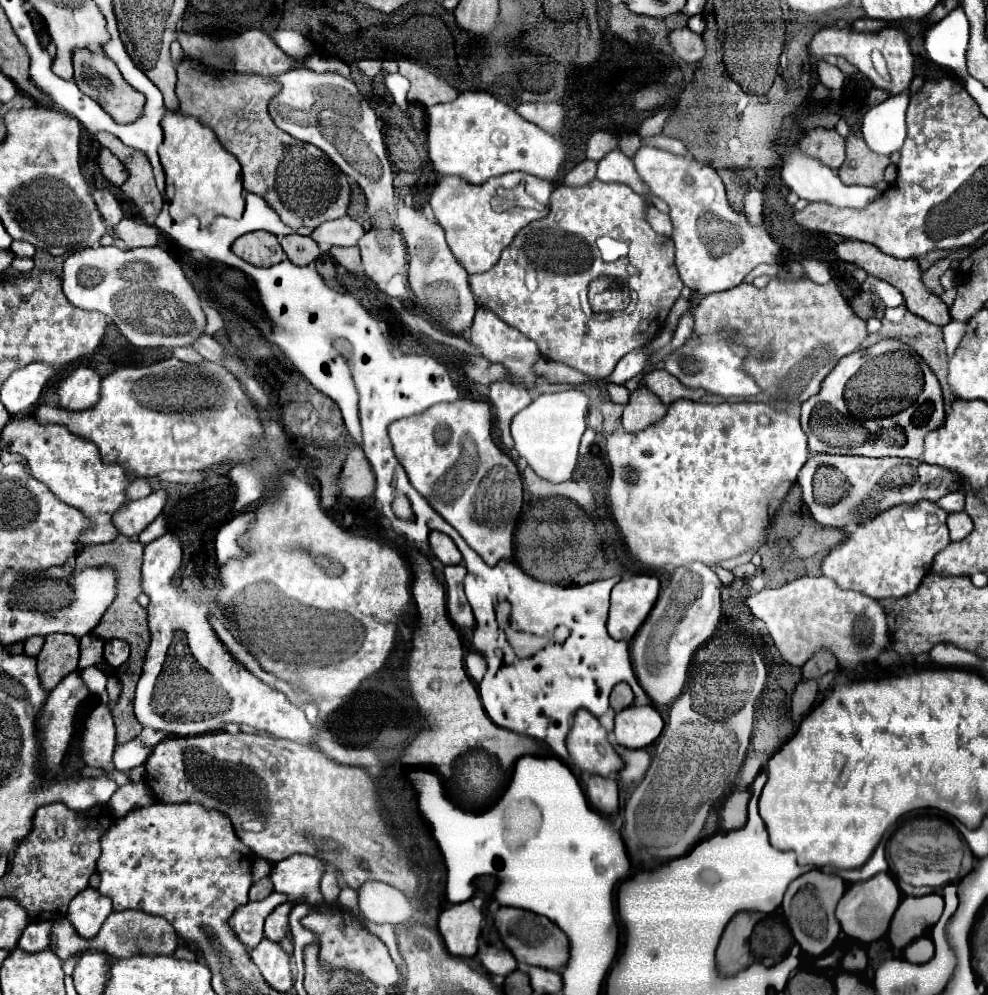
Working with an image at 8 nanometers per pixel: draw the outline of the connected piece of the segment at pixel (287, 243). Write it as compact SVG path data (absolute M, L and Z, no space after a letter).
M290 234L290 236L284 236L280 244L282 244L282 250L286 252L288 260L296 266L306 266L320 256L320 248L310 236Z

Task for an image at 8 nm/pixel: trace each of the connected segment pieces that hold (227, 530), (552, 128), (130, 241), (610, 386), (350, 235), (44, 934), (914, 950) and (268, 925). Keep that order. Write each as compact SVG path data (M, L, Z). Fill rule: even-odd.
M246 512L246 514L240 514L236 518L232 518L230 522L226 522L218 534L216 534L216 540L214 540L214 550L216 550L216 558L218 562L226 562L226 558L240 558L240 548L236 544L236 538L246 530L246 524L250 520L252 512Z
M524 102L516 108L516 112L554 136L560 136L566 122L564 108L554 102Z
M122 218L120 224L112 228L112 236L118 238L126 248L158 244L158 228L140 220L132 220L132 218Z
M606 382L604 384L604 392L608 394L608 402L614 402L614 404L626 404L628 402L628 390L620 384L614 384L614 382Z
M350 216L324 222L322 226L318 226L318 228L312 232L312 238L314 238L318 244L320 244L320 242L326 242L326 244L330 244L330 246L356 246L362 236L364 236L362 224L358 224L358 222L352 220Z
M32 922L26 926L26 930L22 932L18 946L24 952L40 952L46 950L50 946L50 930L52 930L52 922Z
M920 936L916 940L912 940L904 950L902 950L902 956L908 960L908 962L928 962L932 956L934 956L934 946L932 946L932 940L926 938L926 936Z
M286 902L286 904L276 906L268 914L268 918L264 922L264 936L268 940L278 942L278 940L282 940L288 934L288 912L290 912L290 908L292 908L292 904Z

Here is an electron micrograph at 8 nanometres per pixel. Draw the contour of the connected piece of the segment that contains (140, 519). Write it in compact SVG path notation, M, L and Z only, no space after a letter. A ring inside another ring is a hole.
M156 490L148 498L124 504L124 508L120 508L118 514L112 516L112 524L116 526L118 534L134 538L162 512L164 504L166 504L166 492Z

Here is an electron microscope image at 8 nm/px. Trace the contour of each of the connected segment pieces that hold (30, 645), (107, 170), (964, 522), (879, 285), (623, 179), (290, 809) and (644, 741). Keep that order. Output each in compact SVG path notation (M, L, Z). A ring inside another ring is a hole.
M32 636L32 638L28 638L28 640L24 642L24 654L36 658L38 652L42 650L42 646L44 646L44 638L42 638L42 636Z
M102 148L100 154L98 154L98 166L100 166L100 172L102 172L112 184L116 184L116 186L120 186L120 184L128 178L128 172L126 172L126 168L122 166L122 162L120 162L110 150L106 150L106 148Z
M952 512L948 514L948 530L950 530L950 540L962 540L966 534L972 532L972 520L966 512Z
M876 280L876 282L872 284L872 290L882 298L882 302L884 302L888 308L894 308L894 306L904 304L904 298L902 298L900 290L894 288L892 284L884 282L884 280Z
M612 150L610 154L606 154L600 162L598 162L598 180L602 182L620 182L630 186L632 190L636 190L636 194L640 196L648 196L652 200L652 204L660 210L660 212L668 212L668 204L660 198L654 198L654 194L644 186L644 182L640 182L640 176L636 174L634 162L624 156L620 150Z
M216 732L216 734L200 734L200 736L188 736L188 738L166 738L162 740L150 754L150 758L146 760L146 784L154 790L154 796L156 796L156 802L164 802L164 804L178 804L178 802L198 802L202 804L204 808L208 810L218 810L222 814L226 814L230 820L232 820L232 826L234 826L234 832L236 836L240 836L240 840L256 854L256 856L264 856L268 862L276 864L292 854L312 854L316 858L320 858L322 862L326 864L334 864L338 868L338 872L342 876L346 876L346 864L348 864L348 856L350 856L350 878L346 876L346 884L350 888L358 888L362 886L366 880L382 880L398 890L402 890L404 894L408 894L408 898L414 898L416 896L416 888L418 888L418 878L414 876L414 872L410 870L410 864L406 860L406 856L402 856L402 850L398 846L398 854L396 854L396 840L386 832L386 824L380 816L380 810L376 806L376 786L374 782L370 780L368 772L358 768L358 766L342 766L342 764L336 764L334 760L326 758L324 754L320 754L316 748L308 746L308 744L298 744L298 742L292 742L292 740L280 740L280 738L272 738L272 736L258 736L258 734L244 734L244 732L238 732L238 734L230 734L230 732ZM256 816L264 816L264 828L262 832L248 832L242 828L242 822L246 820L252 820Z
M628 706L616 712L614 738L626 748L646 748L662 732L664 720L654 706Z

